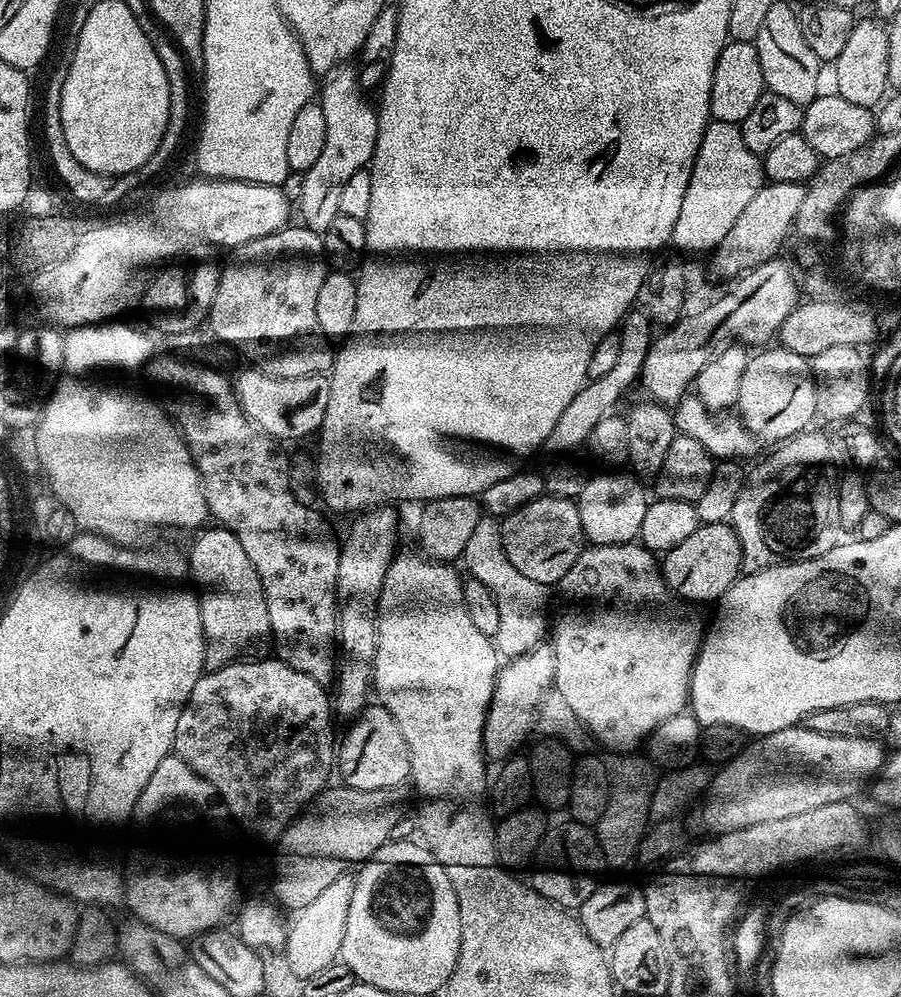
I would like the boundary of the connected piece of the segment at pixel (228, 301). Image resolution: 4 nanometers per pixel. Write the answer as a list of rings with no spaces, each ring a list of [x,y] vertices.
[[[287,226],[265,237],[254,238],[237,247],[228,264],[223,265],[218,290],[207,319],[217,337],[232,344],[301,344],[308,348],[312,336],[321,335],[318,324],[318,290],[322,278],[330,270],[330,260],[324,251],[324,237],[307,226]]]

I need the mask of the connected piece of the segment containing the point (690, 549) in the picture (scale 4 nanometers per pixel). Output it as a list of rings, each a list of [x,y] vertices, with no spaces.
[[[701,526],[690,534],[690,538],[682,538],[673,548],[667,549],[662,556],[662,571],[664,577],[677,590],[682,590],[686,594],[692,594],[696,598],[719,598],[724,595],[728,589],[742,574],[742,561],[744,551],[740,548],[739,543],[731,542],[720,532],[711,532],[707,526]]]

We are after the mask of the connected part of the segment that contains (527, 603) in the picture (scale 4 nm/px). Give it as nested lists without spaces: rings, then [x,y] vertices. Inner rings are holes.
[[[488,514],[481,515],[478,526],[474,526],[474,530],[470,533],[470,542],[466,542],[466,550],[463,554],[463,561],[468,562],[475,575],[486,582],[490,586],[490,590],[494,594],[494,598],[498,598],[498,634],[495,639],[501,645],[509,644],[510,647],[516,648],[512,650],[527,650],[533,648],[535,644],[541,643],[545,639],[546,629],[550,624],[550,612],[548,616],[548,592],[549,589],[541,584],[539,580],[535,580],[528,573],[523,572],[508,555],[507,549],[504,548],[504,540],[500,537],[502,524],[499,519]]]

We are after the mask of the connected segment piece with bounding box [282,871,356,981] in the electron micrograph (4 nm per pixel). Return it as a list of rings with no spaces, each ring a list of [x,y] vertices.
[[[351,871],[343,872],[338,878],[334,878],[334,882],[330,882],[330,886],[325,886],[308,905],[299,908],[293,915],[296,917],[291,917],[282,954],[294,973],[298,974],[298,978],[306,981],[310,974],[319,974],[321,970],[326,970],[326,966],[340,960],[342,938],[346,934],[346,916],[350,914],[350,898],[354,898],[355,885],[355,875]]]

